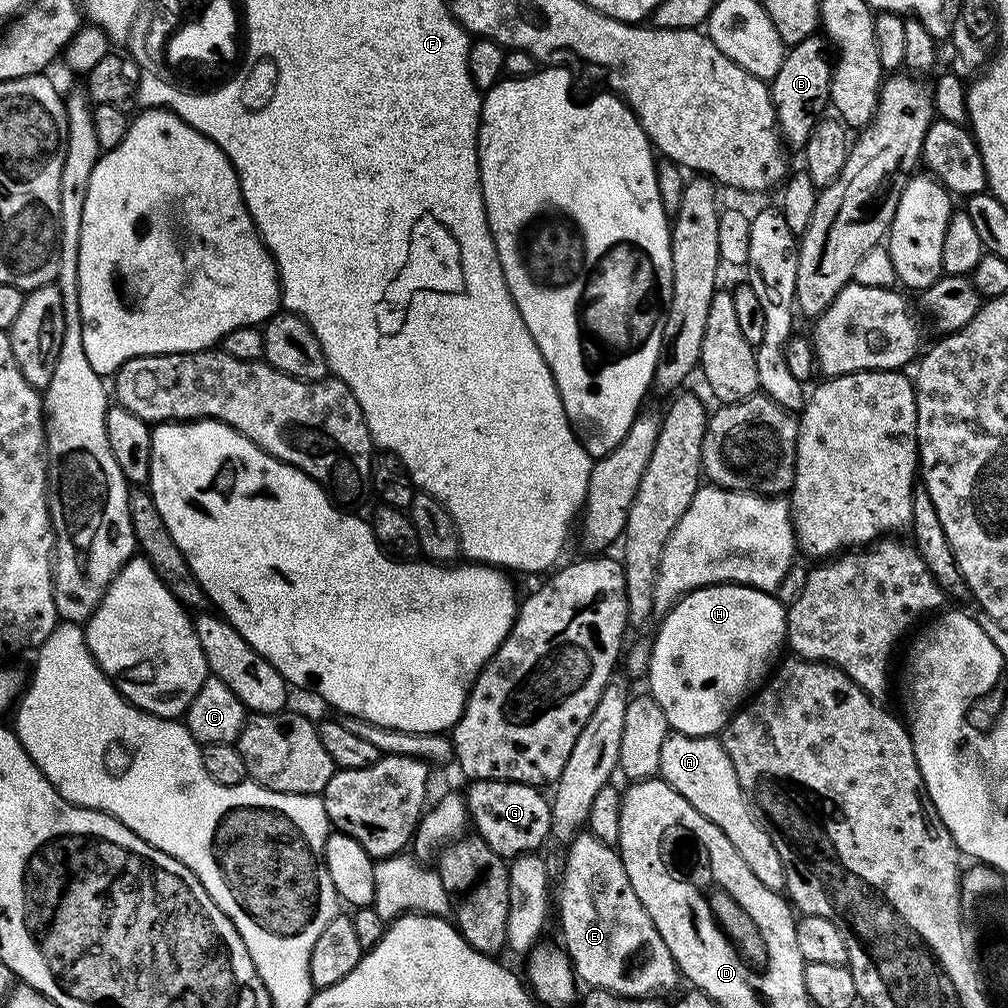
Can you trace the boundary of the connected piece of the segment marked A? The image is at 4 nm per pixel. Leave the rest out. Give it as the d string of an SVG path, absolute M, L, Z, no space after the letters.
M669 731L666 742L662 742L662 762L659 775L698 814L710 818L726 838L742 854L742 862L754 870L758 882L770 890L783 893L784 887L784 863L774 850L774 842L770 842L770 834L756 820L756 814L748 806L748 799L744 796L742 786L738 782L738 774L734 774L734 766L726 754L723 743L719 739L710 736L687 736L681 732Z

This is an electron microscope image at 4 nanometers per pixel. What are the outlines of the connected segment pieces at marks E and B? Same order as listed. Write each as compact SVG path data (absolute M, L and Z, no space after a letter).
M581 830L577 836L568 843L564 856L564 873L560 876L560 932L564 935L562 947L567 952L568 957L572 960L572 969L576 972L581 981L588 983L589 989L604 988L608 992L615 992L617 996L627 996L629 998L656 998L660 992L668 992L675 986L678 981L678 969L666 942L662 942L662 934L650 922L650 914L646 914L646 906L638 902L638 894L634 894L634 886L630 886L630 878L626 878L626 870L620 861L620 853L613 845L602 842L595 834L587 830Z
M817 34L791 45L784 53L784 61L778 74L770 81L776 123L783 143L789 149L803 149L817 120L825 115L824 107L829 107L833 65L830 63L830 56L828 60L824 44L826 45L825 37Z

